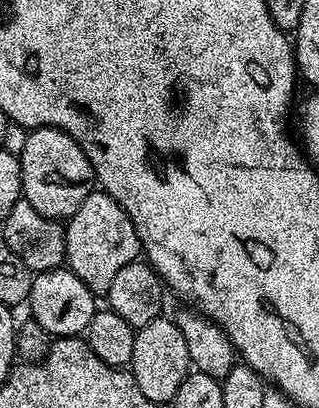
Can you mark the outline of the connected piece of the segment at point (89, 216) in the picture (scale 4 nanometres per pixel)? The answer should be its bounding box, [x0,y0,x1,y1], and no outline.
[63,191,141,295]

